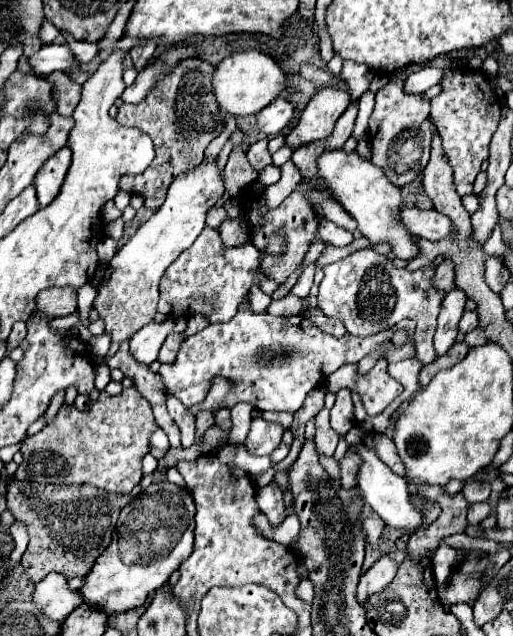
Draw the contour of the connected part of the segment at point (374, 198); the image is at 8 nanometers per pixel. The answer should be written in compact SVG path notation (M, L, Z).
M340 148L340 150L326 150L318 158L318 168L324 180L328 182L328 190L334 196L338 196L344 210L348 210L348 214L356 218L358 230L366 240L370 240L372 244L380 244L380 242L388 244L390 252L402 260L412 260L420 256L420 246L414 234L404 226L400 218L404 210L402 192L398 186L390 184L390 180L382 174L382 170L378 170L378 166L374 166L368 160L362 160L356 152L346 154Z

